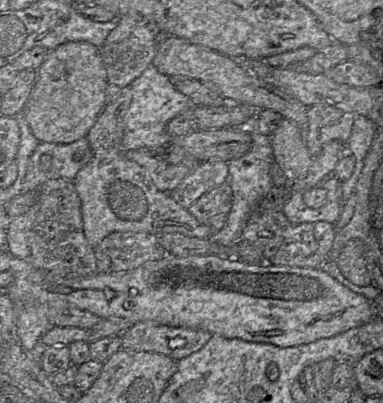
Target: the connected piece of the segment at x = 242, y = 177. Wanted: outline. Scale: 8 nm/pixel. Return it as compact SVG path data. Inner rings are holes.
M252 125L247 128L250 128L252 138L251 149L242 157L227 162L229 168L227 184L231 187L233 194L232 208L228 214L225 226L207 239L228 249L240 242L242 231L247 224L250 214L274 188L269 173L272 164L270 137L260 134L252 128Z

